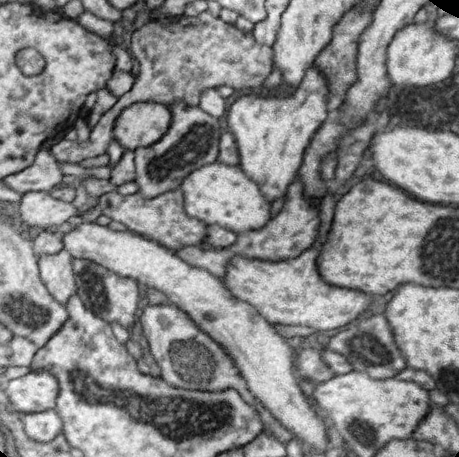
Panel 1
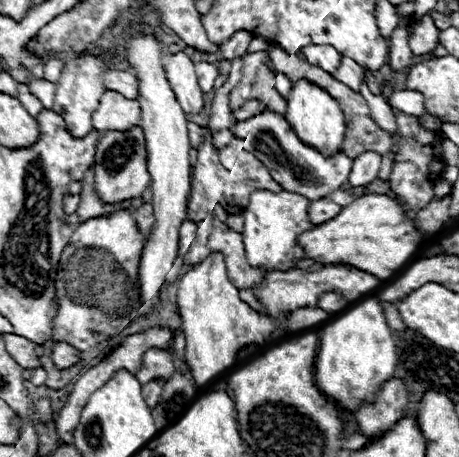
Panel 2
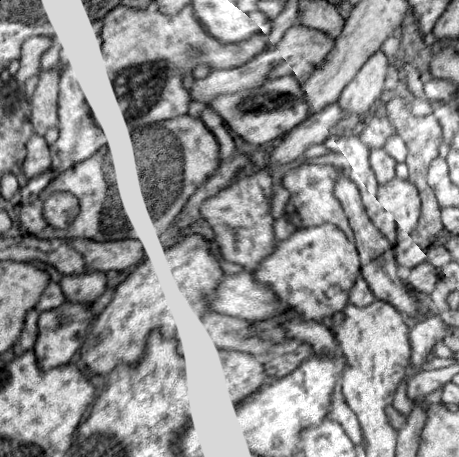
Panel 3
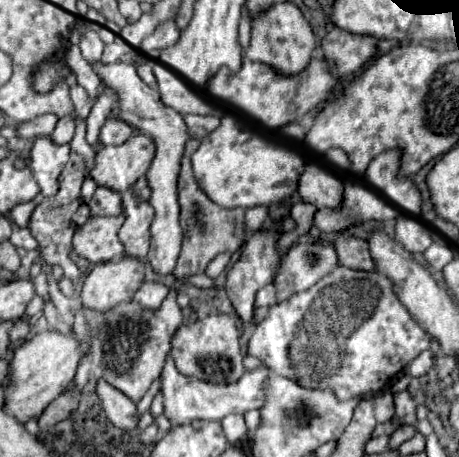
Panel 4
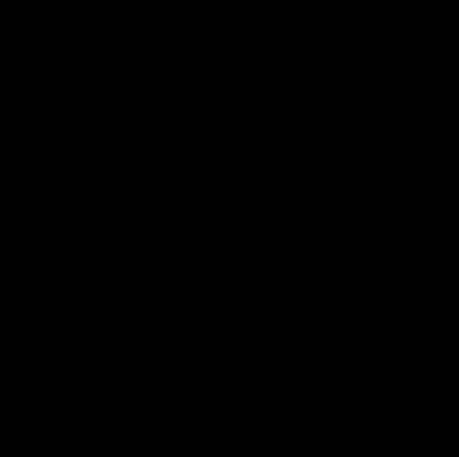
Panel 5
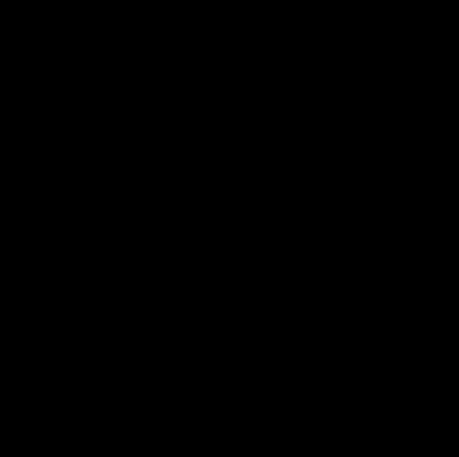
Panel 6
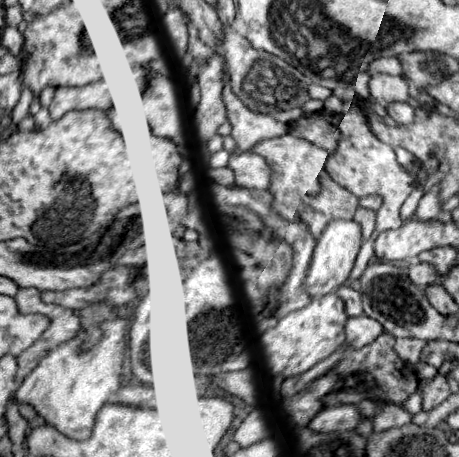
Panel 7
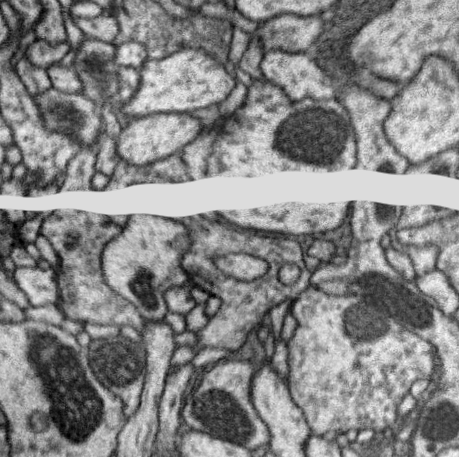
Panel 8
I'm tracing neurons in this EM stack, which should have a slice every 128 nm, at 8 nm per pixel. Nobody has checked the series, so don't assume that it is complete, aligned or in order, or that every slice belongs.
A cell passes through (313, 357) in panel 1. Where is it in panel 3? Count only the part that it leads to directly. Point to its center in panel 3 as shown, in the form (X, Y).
(86, 286)

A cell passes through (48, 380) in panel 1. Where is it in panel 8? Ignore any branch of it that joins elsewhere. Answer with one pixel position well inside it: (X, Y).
(205, 455)

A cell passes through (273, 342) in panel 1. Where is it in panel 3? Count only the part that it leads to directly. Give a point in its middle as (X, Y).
(376, 15)

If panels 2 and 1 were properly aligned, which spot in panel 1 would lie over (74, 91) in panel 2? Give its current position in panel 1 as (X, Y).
(34, 314)

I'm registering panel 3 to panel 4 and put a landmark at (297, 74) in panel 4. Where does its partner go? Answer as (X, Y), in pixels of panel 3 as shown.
(294, 420)

